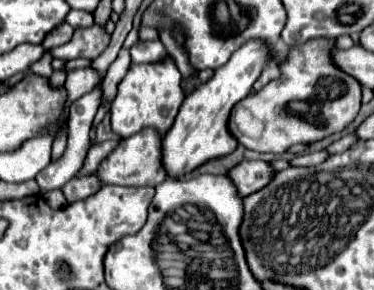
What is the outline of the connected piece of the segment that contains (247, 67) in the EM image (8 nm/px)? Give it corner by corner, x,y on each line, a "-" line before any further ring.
257,41
245,43
241,49
237,49
229,63
225,63
221,69
213,73
213,77
207,83
199,83
183,101
179,115
169,129
169,135
163,137
163,163
169,177
179,177
181,173
191,173
199,165
203,165
209,159
217,159
223,155
229,155
235,151
237,141
229,133
227,121
229,113
235,103
245,99
251,93
253,83
269,63
269,47

